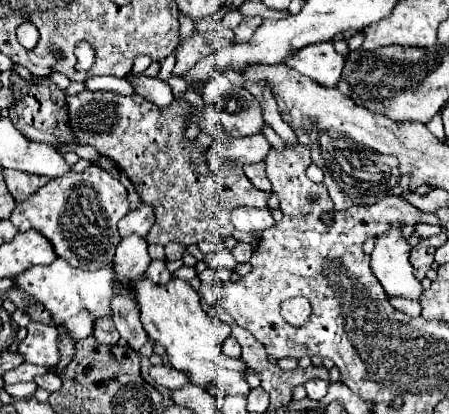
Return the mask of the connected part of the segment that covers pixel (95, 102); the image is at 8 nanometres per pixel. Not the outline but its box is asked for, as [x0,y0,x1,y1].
[68,91,270,245]

